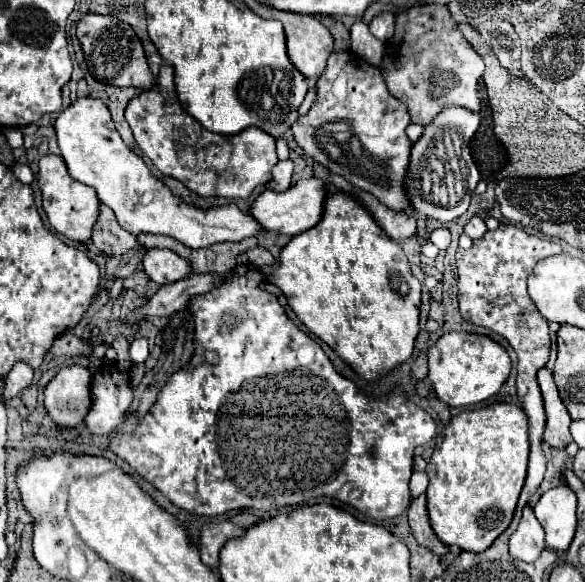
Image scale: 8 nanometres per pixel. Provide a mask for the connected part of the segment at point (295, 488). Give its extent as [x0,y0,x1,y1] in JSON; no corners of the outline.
[86,267,436,521]

